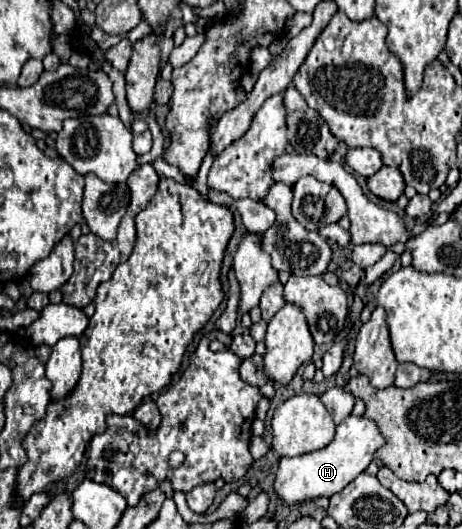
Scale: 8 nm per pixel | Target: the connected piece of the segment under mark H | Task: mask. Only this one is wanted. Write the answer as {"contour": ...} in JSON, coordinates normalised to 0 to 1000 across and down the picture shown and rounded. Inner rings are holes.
{"contour":[[[755,784],[747,796],[729,803],[725,830],[690,853],[660,856],[647,864],[613,864],[604,871],[595,928],[608,936],[617,951],[652,951],[682,940],[716,940],[734,932],[747,917],[755,917],[777,894],[786,894],[799,875],[807,871],[812,853],[833,837],[833,826],[825,822],[812,796],[794,788],[768,788]]]}

